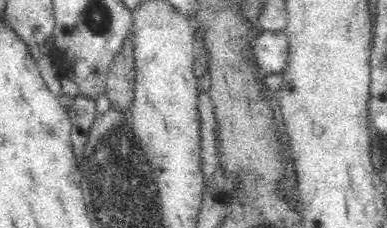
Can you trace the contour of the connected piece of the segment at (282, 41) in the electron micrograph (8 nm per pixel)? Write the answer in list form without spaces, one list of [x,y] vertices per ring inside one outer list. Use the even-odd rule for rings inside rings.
[[[262,31],[255,37],[253,57],[267,75],[282,73],[288,58],[288,37],[285,32]]]

